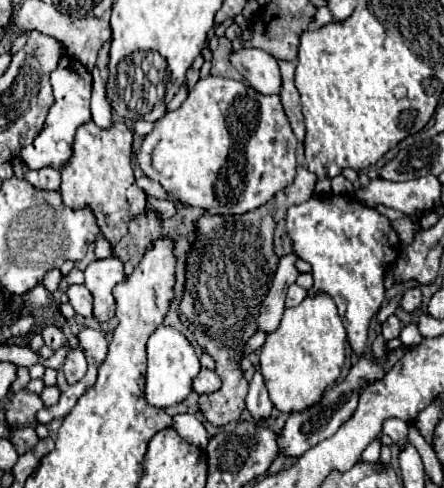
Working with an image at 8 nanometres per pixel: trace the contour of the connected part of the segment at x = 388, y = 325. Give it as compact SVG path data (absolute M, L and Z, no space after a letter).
M390 315L390 317L382 323L382 335L384 335L386 341L396 339L396 337L400 335L400 331L402 331L402 323L400 323L400 319L398 319L396 315Z

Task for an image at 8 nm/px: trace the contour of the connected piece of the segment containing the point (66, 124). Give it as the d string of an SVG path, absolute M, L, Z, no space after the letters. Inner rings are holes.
M64 55L60 59L58 67L50 73L50 81L52 81L56 101L50 107L44 129L34 139L34 143L30 143L28 147L24 147L20 151L20 159L28 169L42 169L42 167L60 169L68 161L68 157L72 155L72 141L74 141L76 129L82 123L90 121L90 91L92 91L90 71L82 63L78 63L76 59L70 59L68 55Z

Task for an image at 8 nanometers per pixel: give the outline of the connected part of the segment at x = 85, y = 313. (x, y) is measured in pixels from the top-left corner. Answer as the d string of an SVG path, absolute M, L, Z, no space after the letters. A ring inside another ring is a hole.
M70 285L68 297L70 297L70 305L74 307L74 311L76 311L80 317L92 317L94 299L92 299L90 291L88 291L84 285Z

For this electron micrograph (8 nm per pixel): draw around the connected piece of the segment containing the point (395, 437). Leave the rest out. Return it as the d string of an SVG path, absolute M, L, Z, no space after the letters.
M388 419L384 423L382 433L386 433L398 445L400 451L406 449L406 445L408 445L408 425L404 421L400 421L400 419Z

